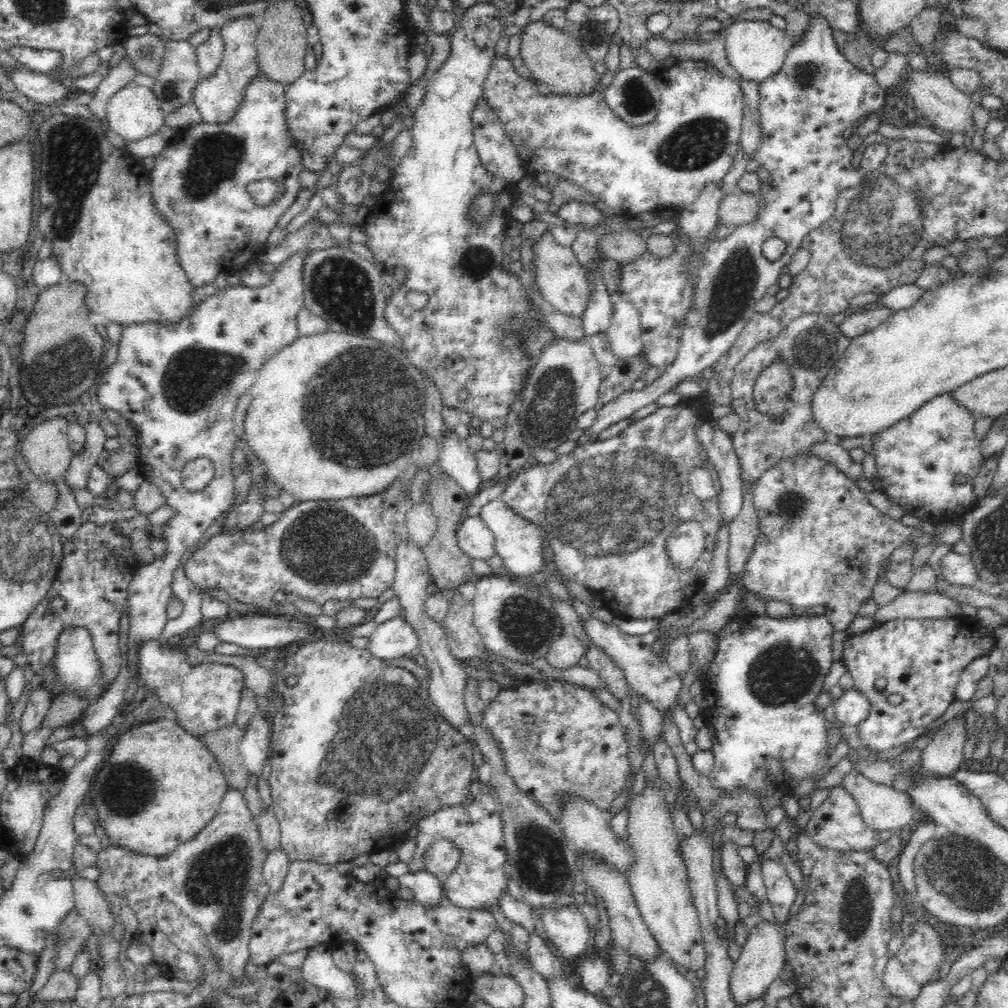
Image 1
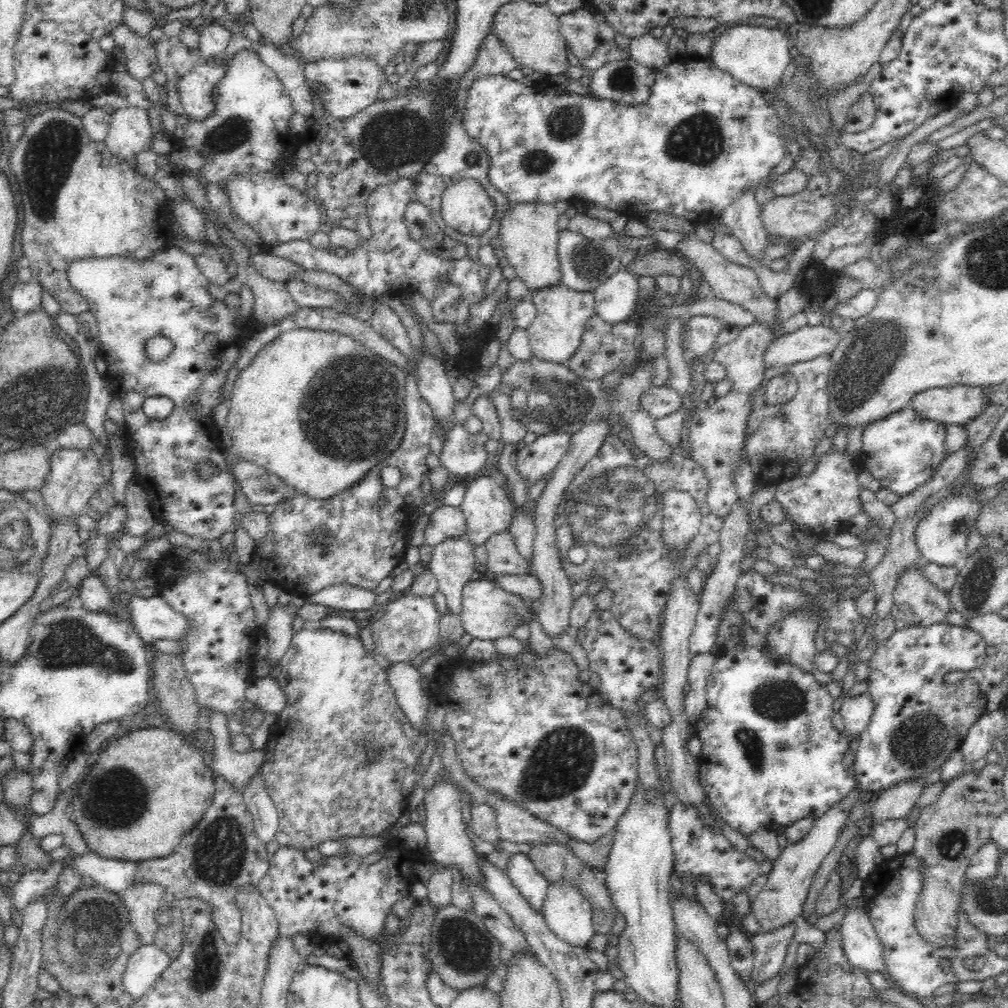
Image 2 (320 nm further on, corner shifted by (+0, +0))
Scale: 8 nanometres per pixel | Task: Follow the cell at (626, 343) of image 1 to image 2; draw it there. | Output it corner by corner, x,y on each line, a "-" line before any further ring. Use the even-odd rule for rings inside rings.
622,268
608,281
592,290
594,312
604,322
624,322
634,317
636,296
639,293
638,276

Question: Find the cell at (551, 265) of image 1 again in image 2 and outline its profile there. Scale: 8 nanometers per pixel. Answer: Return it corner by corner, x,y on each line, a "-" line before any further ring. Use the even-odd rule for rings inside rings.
508,202
508,208
500,212
498,239
509,266
514,266
516,276
532,293
538,288
554,287
561,284
560,265
556,248
558,246
557,220
560,212
553,203

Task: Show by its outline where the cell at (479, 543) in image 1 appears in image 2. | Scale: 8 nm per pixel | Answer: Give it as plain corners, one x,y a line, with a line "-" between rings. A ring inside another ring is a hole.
440,506
434,510
426,523
424,544
434,546
447,537
467,534
462,510
456,506

